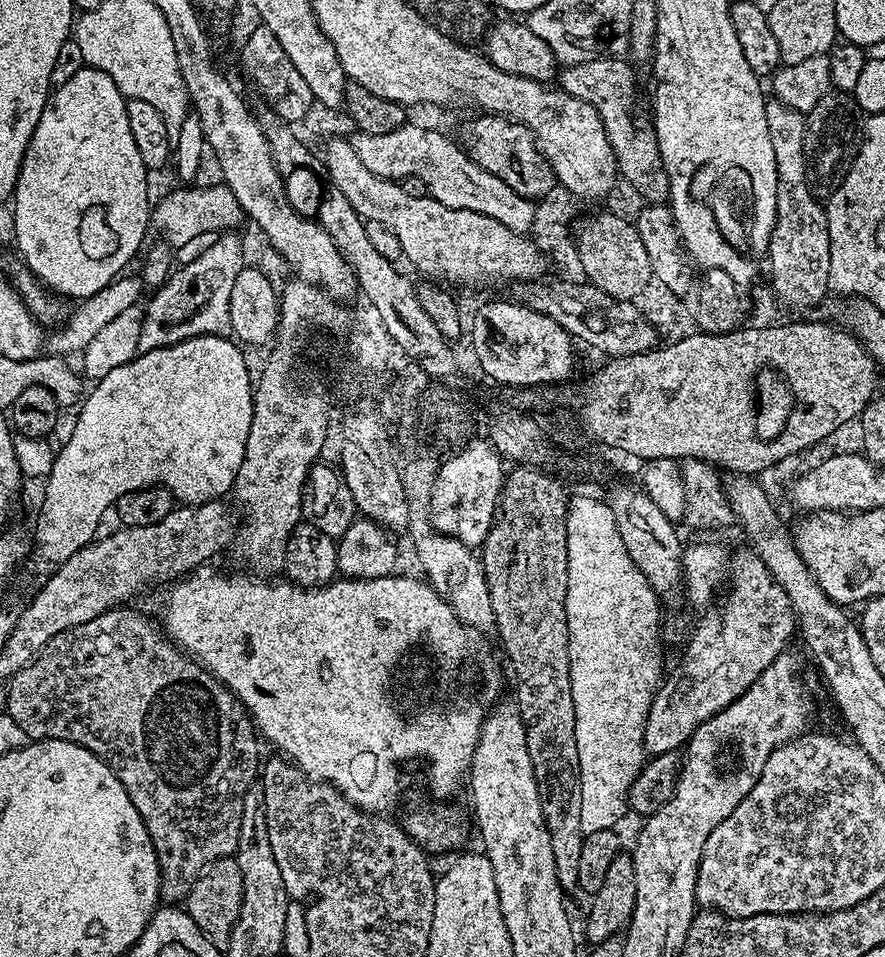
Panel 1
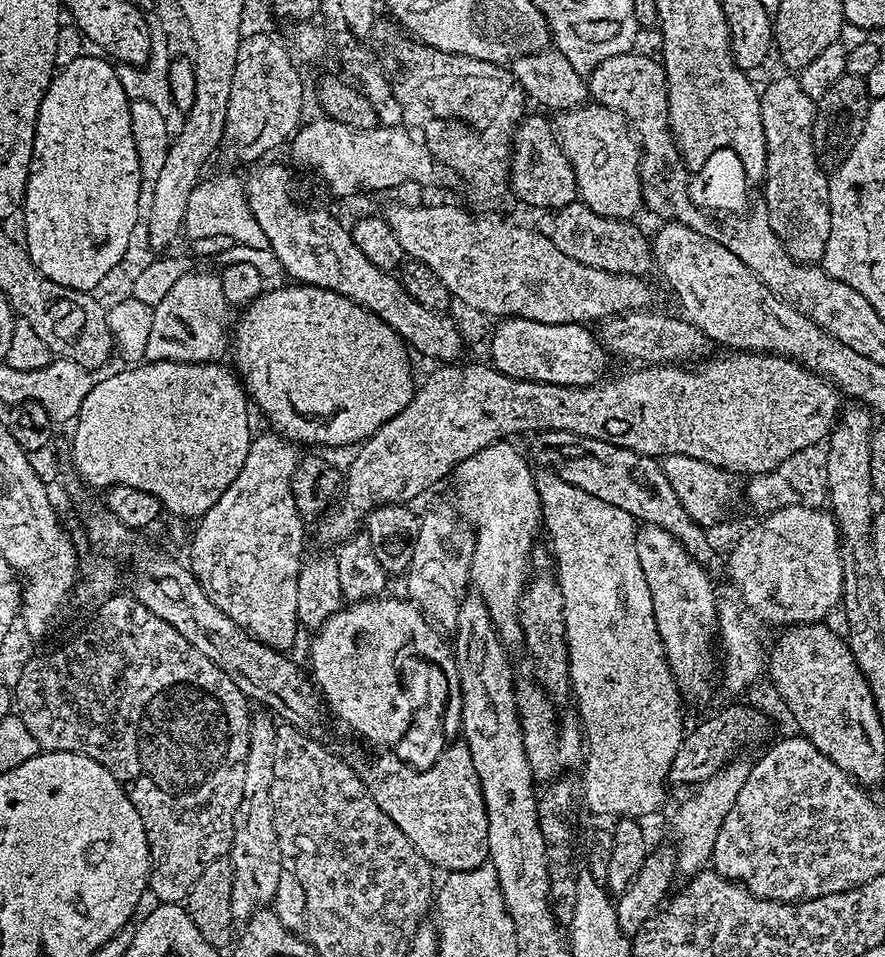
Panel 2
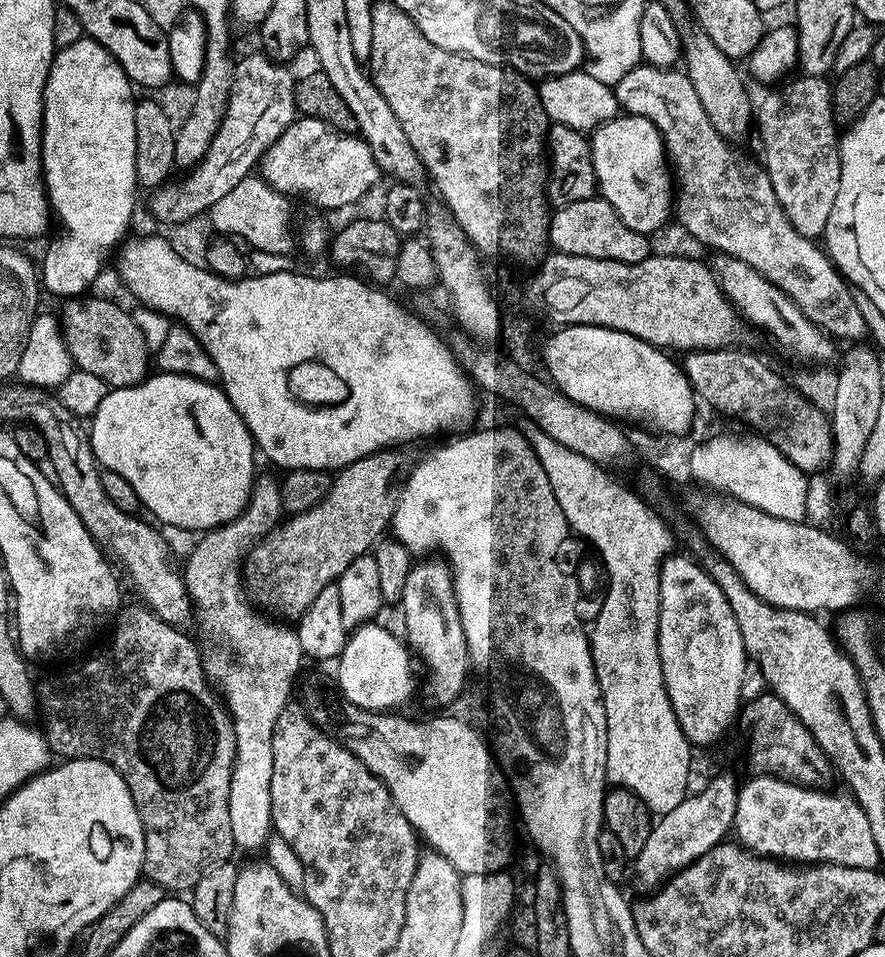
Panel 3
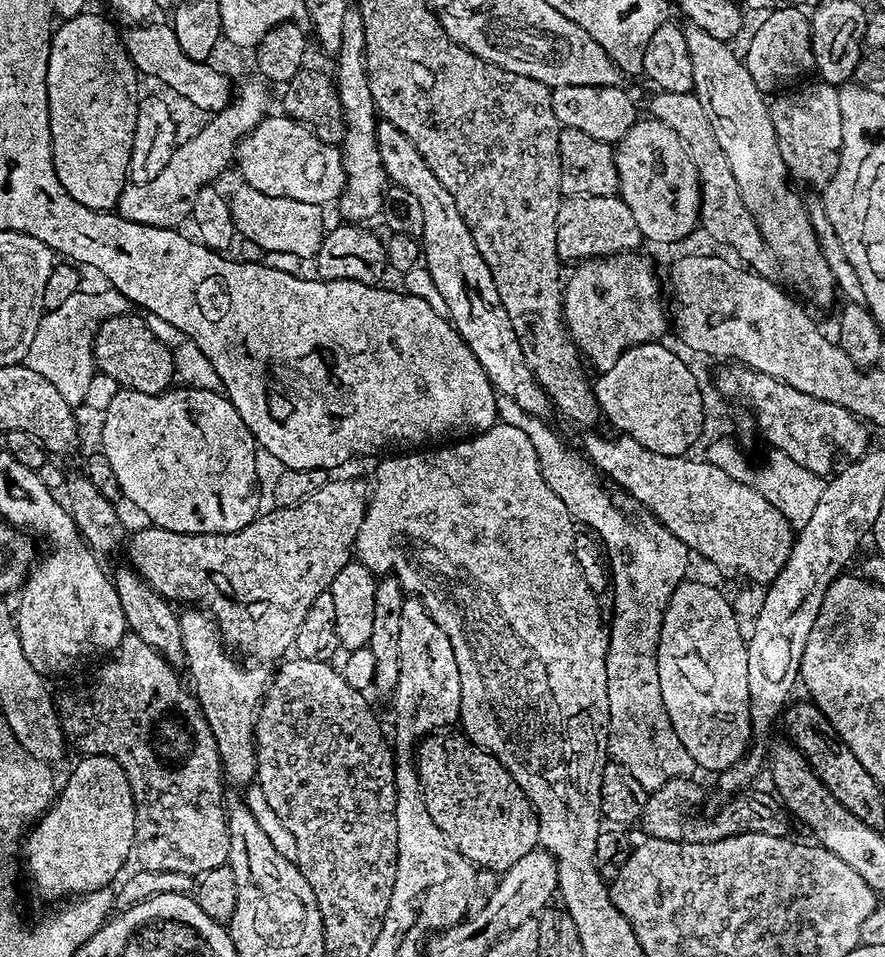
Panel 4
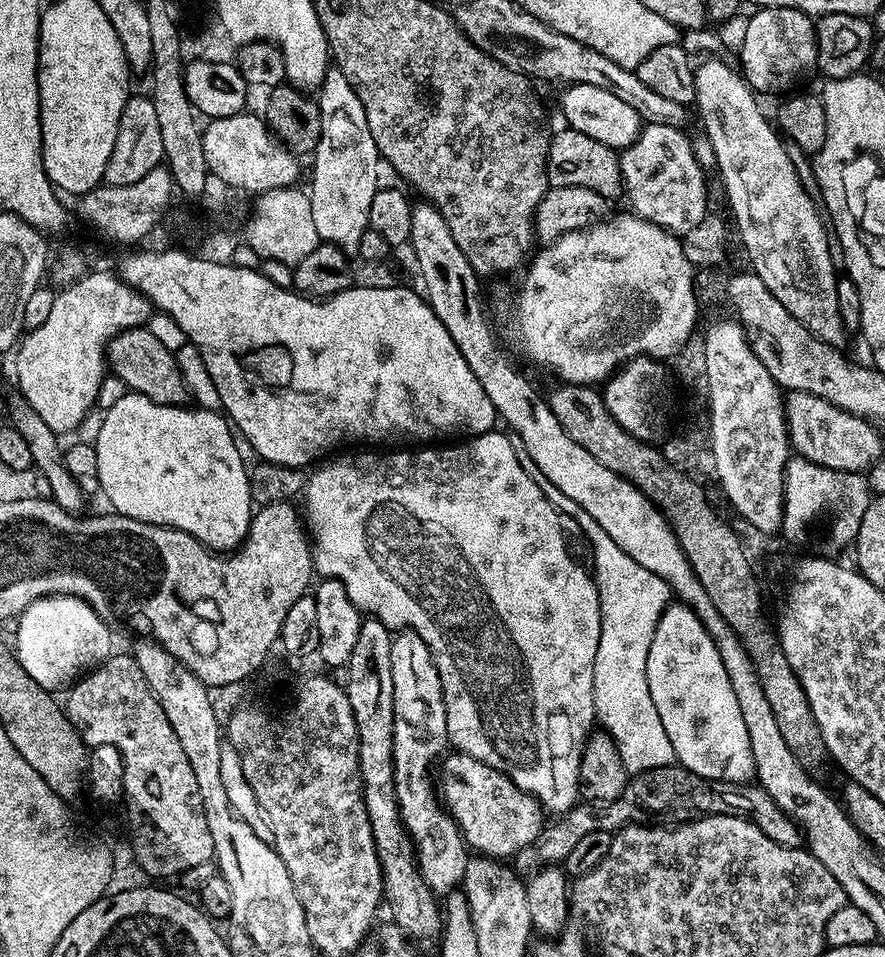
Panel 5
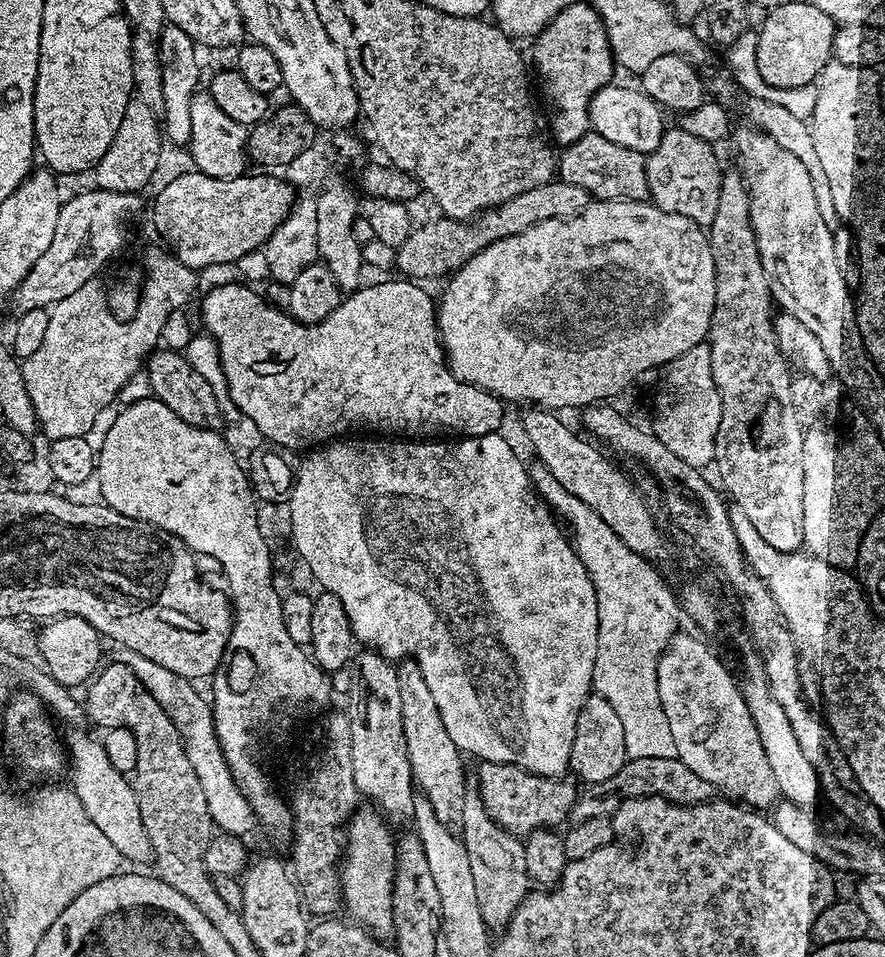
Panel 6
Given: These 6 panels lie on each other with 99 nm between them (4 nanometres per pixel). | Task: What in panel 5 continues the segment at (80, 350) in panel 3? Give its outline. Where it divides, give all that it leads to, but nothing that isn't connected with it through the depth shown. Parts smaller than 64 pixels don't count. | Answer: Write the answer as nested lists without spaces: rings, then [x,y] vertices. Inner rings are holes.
[[[148,326],[127,328],[121,332],[110,345],[110,360],[124,371],[124,380],[131,391],[150,397],[156,404],[184,406],[189,403],[190,391],[184,383],[175,351],[168,349]]]

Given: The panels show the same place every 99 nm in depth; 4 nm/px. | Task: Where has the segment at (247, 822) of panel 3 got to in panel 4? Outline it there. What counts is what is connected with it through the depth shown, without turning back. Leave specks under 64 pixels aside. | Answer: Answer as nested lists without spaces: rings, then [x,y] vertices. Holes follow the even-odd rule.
[[[184,610],[179,613],[182,646],[184,647],[184,659],[188,666],[187,679],[192,679],[191,687],[199,703],[200,711],[204,713],[206,722],[211,726],[212,733],[216,739],[216,749],[220,755],[220,766],[225,781],[232,784],[248,786],[256,778],[256,713],[260,702],[264,698],[266,687],[266,672],[264,676],[263,667],[248,666],[243,668],[241,661],[235,655],[230,654],[223,640],[220,638],[219,629],[213,619],[210,619],[203,611]]]

